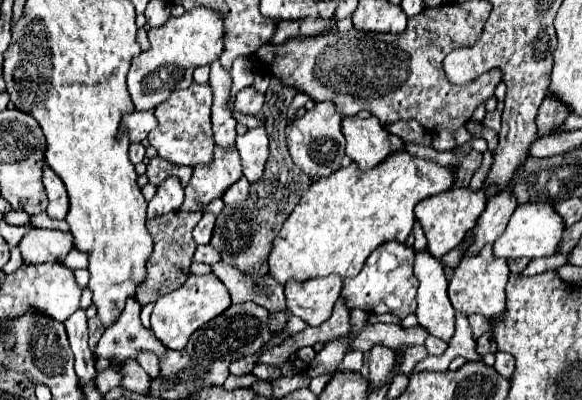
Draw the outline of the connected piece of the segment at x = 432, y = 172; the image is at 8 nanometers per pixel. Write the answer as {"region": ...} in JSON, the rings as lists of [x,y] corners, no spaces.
{"region":[[[396,151],[374,169],[360,171],[356,163],[350,163],[348,167],[338,169],[330,177],[320,177],[308,187],[308,191],[304,191],[300,203],[296,205],[292,215],[282,225],[280,235],[274,241],[274,249],[270,253],[270,273],[274,273],[274,277],[278,277],[278,283],[282,285],[290,277],[298,277],[300,281],[306,281],[310,277],[326,277],[330,273],[336,273],[340,277],[358,275],[366,257],[378,245],[392,241],[392,239],[398,243],[406,241],[406,237],[410,235],[414,227],[416,203],[430,195],[452,189],[456,181],[454,173],[456,171],[452,167],[442,167],[440,163],[432,159],[422,159],[406,151]]]}

